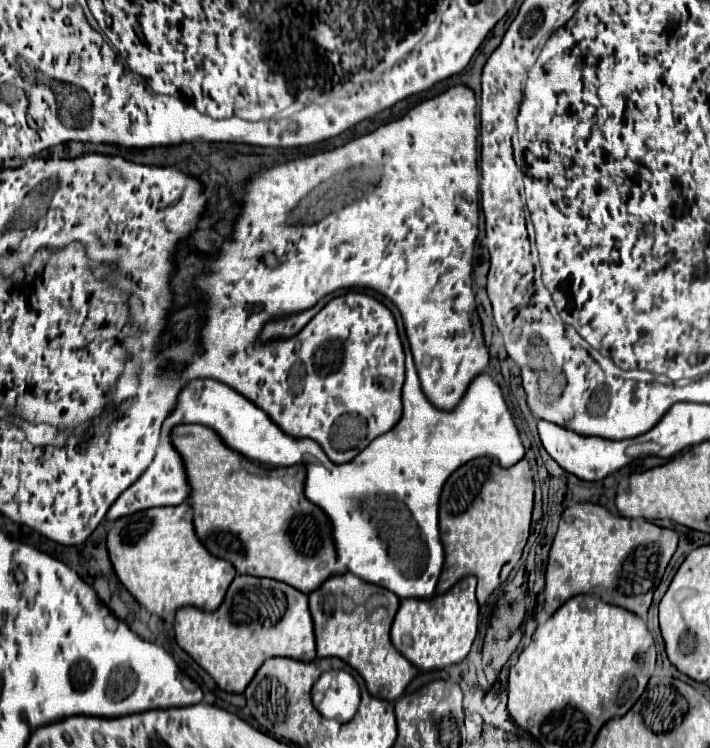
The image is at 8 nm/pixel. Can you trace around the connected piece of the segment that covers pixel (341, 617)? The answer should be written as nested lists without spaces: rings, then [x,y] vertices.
[[[351,572],[331,576],[309,594],[317,656],[341,658],[363,676],[369,694],[389,702],[399,698],[417,674],[417,668],[407,658],[403,658],[389,640],[389,630],[397,608],[399,598],[393,592],[375,584],[367,584]]]

